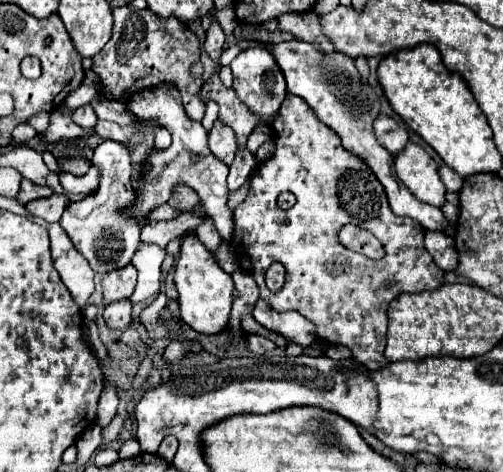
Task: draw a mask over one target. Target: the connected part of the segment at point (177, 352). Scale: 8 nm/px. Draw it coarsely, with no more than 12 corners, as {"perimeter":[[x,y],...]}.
{"perimeter":[[171,341],[163,359],[167,363],[179,361],[187,353],[187,345]]}

